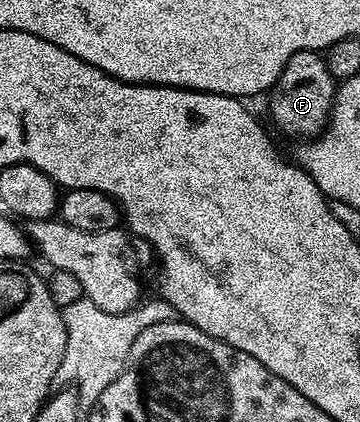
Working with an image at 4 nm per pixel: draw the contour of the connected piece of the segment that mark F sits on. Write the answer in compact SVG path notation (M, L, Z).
M318 51L295 52L283 68L279 80L268 91L269 114L273 122L285 134L297 140L312 140L329 125L333 113L333 95L338 83L328 71L324 57Z

